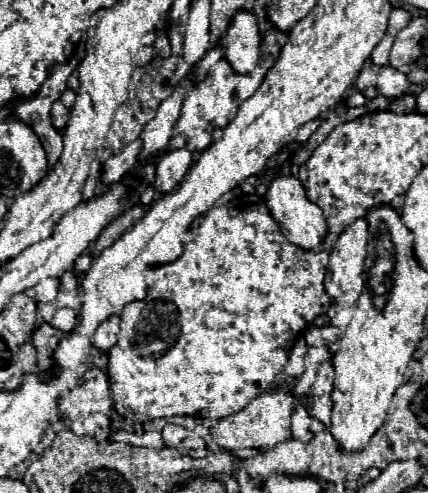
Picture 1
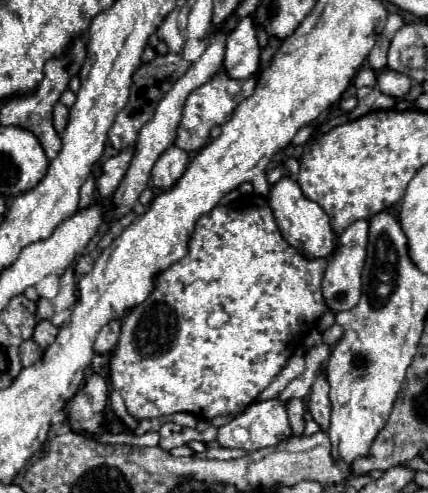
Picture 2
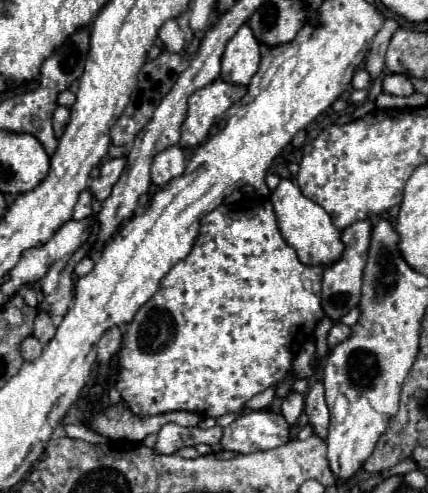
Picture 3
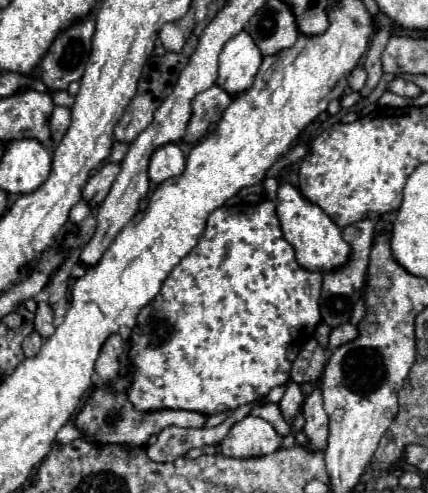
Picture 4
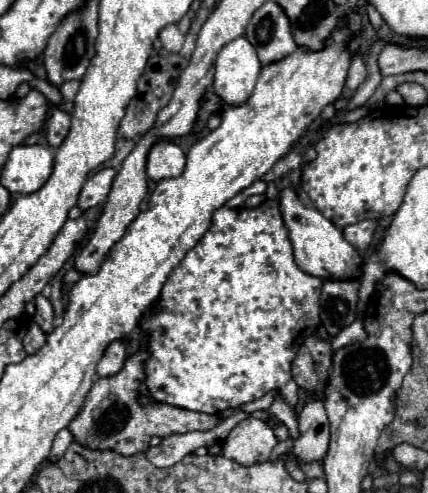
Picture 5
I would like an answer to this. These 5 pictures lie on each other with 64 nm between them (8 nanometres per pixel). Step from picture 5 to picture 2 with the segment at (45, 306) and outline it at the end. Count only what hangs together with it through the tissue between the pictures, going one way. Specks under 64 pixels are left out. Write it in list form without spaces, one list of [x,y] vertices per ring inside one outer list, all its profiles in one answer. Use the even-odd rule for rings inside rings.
[[[42,320],[36,324],[36,330],[34,330],[34,342],[40,346],[40,350],[44,352],[54,340],[56,340],[56,334],[58,334],[58,328],[52,326],[48,320]]]

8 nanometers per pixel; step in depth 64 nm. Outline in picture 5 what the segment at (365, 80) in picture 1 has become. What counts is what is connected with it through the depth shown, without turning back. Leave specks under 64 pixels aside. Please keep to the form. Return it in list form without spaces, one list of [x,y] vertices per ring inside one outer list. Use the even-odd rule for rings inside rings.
[[[358,54],[352,58],[352,66],[350,66],[350,72],[348,72],[348,78],[346,78],[346,86],[350,90],[356,90],[366,78],[366,66],[364,66],[364,58]]]

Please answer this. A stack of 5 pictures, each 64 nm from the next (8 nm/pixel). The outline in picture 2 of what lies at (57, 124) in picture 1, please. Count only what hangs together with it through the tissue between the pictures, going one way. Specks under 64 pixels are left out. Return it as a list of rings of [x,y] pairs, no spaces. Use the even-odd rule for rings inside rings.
[[[56,104],[54,106],[54,128],[56,128],[56,132],[58,134],[62,134],[64,132],[64,128],[66,128],[66,122],[68,122],[68,108],[64,106],[64,104]]]

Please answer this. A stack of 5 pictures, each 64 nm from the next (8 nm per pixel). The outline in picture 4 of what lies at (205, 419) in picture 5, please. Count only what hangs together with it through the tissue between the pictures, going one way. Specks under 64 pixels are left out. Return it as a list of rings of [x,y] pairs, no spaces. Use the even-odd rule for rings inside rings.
[[[130,378],[116,380],[110,388],[98,388],[92,392],[88,404],[76,416],[76,426],[82,430],[84,438],[100,444],[128,444],[128,446],[144,446],[152,434],[160,434],[166,426],[180,428],[202,428],[206,416],[200,412],[182,412],[182,410],[160,410],[160,412],[138,412],[128,402],[124,390],[130,384]]]

